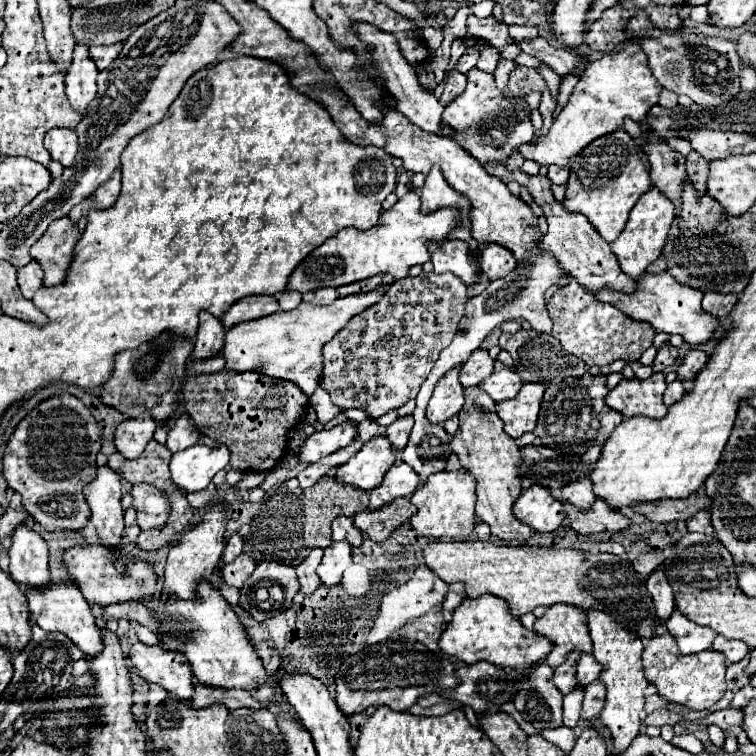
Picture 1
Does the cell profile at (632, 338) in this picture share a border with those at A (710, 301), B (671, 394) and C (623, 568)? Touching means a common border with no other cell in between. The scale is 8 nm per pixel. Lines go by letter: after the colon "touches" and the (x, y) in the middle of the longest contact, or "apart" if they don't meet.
A: apart
B: apart
C: apart

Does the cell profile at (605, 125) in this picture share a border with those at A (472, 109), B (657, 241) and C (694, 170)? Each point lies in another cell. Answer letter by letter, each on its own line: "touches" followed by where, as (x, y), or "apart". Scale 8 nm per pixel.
A: touches (525, 143)
B: apart
C: apart

